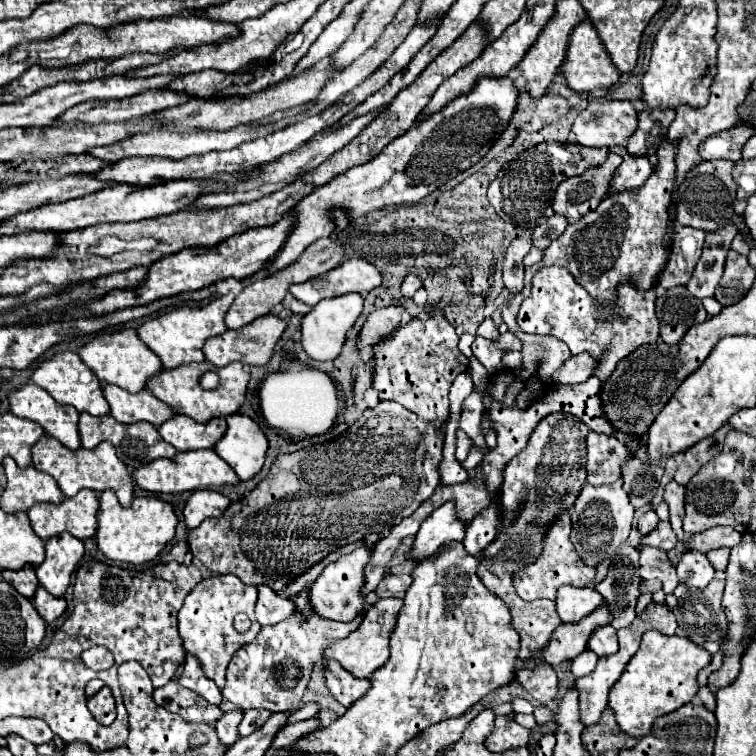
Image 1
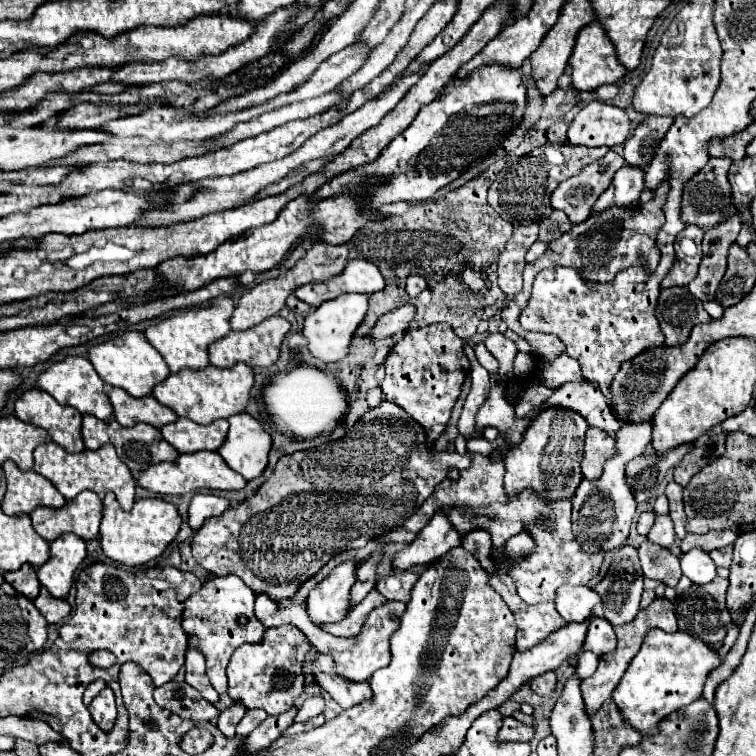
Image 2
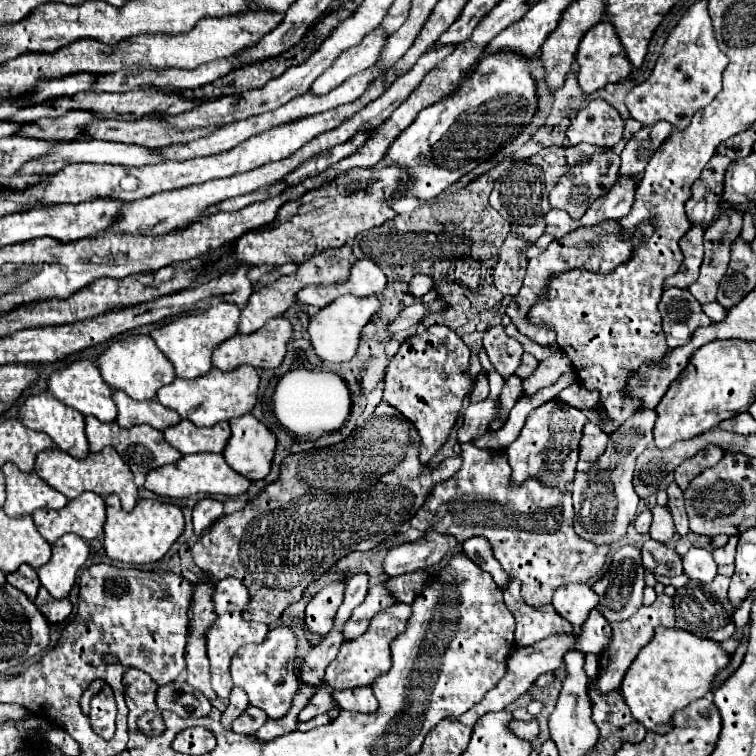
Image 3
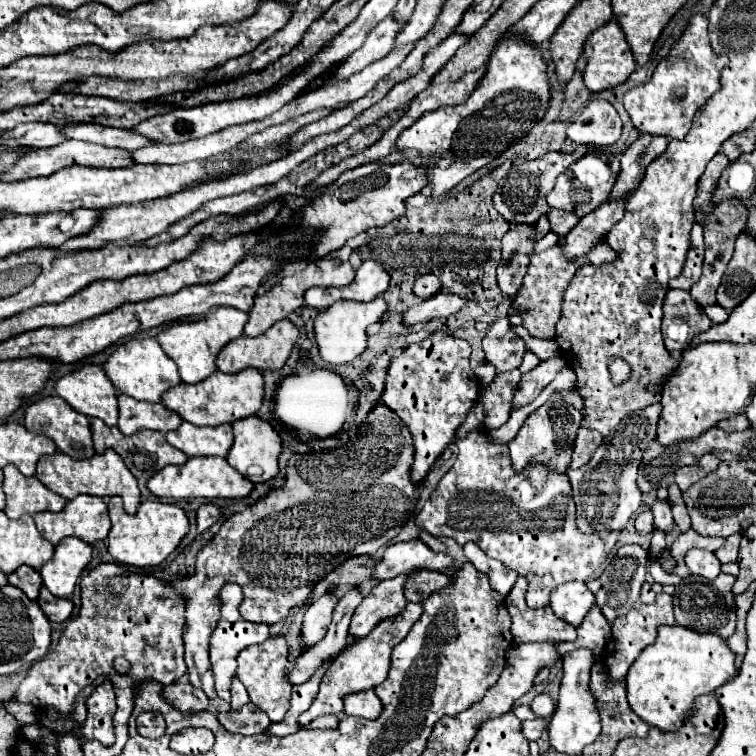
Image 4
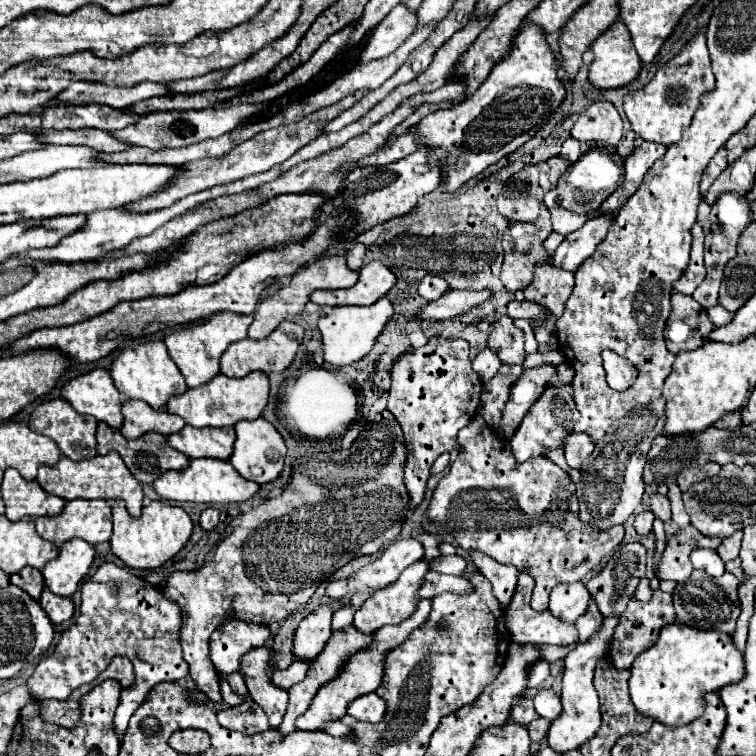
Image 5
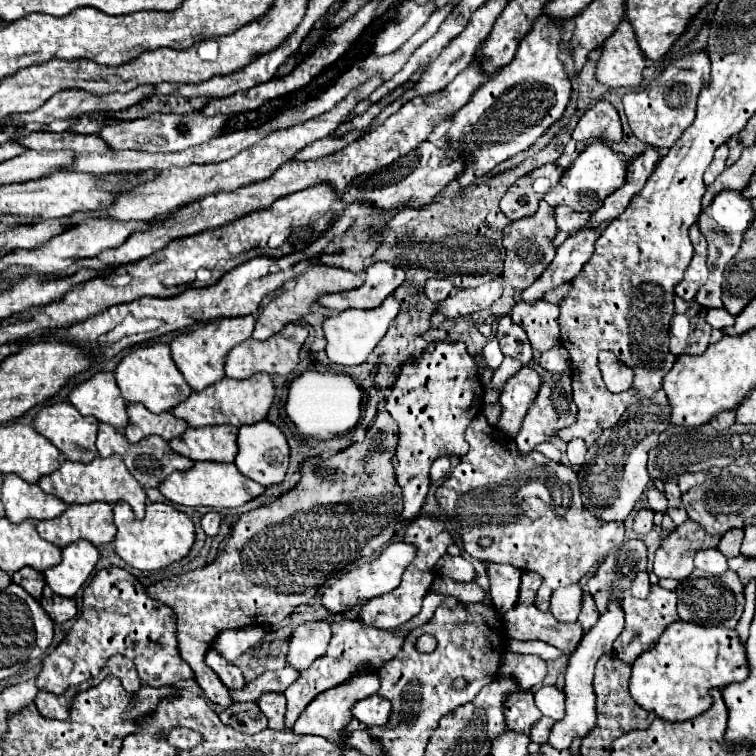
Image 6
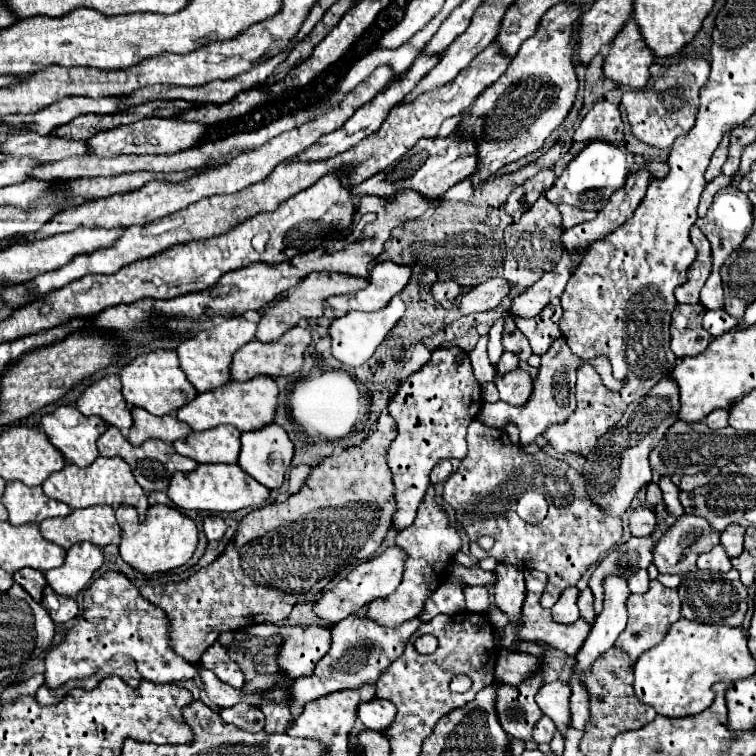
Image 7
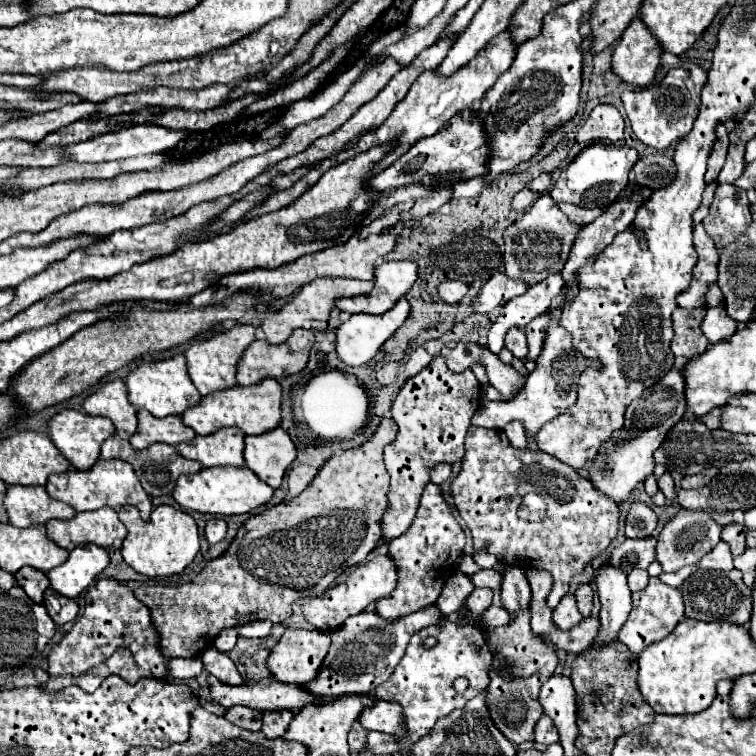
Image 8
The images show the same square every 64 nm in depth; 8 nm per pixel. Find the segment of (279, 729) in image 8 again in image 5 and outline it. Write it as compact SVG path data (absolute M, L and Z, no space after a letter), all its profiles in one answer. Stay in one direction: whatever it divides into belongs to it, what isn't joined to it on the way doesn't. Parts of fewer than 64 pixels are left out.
M266 646L254 648L246 656L242 656L242 674L246 676L246 686L248 686L250 698L266 712L266 716L270 720L270 728L276 730L282 724L282 718L284 718L284 712L286 712L286 706L288 706L288 692L282 690L282 688L276 688L268 680L268 674L272 674L272 670L274 670L274 656L276 656L276 652L266 648Z

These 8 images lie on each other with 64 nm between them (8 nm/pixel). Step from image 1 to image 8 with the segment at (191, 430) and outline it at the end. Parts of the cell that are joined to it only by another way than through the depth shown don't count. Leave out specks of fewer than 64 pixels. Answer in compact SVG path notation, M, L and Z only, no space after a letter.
M222 428L212 436L196 436L188 444L180 444L178 452L188 460L202 462L204 468L244 466L244 438L238 428Z

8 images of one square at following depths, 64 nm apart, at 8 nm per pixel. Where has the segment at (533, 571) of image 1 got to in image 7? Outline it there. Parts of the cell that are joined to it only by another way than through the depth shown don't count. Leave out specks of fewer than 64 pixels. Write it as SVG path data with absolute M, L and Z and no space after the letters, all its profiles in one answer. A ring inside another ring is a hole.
M474 420L468 426L468 454L460 462L456 474L444 482L444 500L460 514L458 522L470 536L472 556L484 558L486 554L502 564L512 564L522 570L548 572L548 588L544 590L542 604L552 608L560 594L568 586L576 586L580 576L596 562L600 562L614 544L622 538L622 522L618 516L608 516L586 492L586 480L564 460L558 460L546 452L528 454L508 440L508 434L500 428L488 428ZM480 536L492 536L494 546L486 552L478 546Z

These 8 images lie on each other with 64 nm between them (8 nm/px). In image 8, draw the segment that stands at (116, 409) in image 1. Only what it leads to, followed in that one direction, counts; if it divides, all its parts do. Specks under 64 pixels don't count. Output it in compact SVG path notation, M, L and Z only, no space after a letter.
M140 410L138 412L138 430L130 438L130 444L136 450L144 450L154 442L164 442L164 444L178 446L180 442L194 440L194 436L196 436L196 432L192 432L192 428L188 428L182 422L182 416L156 418L150 412Z

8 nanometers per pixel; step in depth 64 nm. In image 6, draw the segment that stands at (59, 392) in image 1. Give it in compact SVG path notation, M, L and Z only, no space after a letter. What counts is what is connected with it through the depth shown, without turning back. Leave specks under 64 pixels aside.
M98 372L94 378L78 384L70 392L70 404L84 416L96 416L114 428L126 428L126 402L116 386L112 372Z

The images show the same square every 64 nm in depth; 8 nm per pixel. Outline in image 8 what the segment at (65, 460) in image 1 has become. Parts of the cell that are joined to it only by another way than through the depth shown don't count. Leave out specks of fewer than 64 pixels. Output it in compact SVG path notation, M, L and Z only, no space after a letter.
M98 460L94 464L94 468L80 472L80 470L68 470L64 474L52 474L48 478L46 484L48 494L54 500L66 502L68 506L72 506L76 512L88 512L88 510L98 510L102 506L110 506L114 510L120 510L122 506L136 506L140 510L142 520L150 520L150 512L152 512L152 502L150 496L144 492L138 476L134 474L132 464L124 462L124 460Z

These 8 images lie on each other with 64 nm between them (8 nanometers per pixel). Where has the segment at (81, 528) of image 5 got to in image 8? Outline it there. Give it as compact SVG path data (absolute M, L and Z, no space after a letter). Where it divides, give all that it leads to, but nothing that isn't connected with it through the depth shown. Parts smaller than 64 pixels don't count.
M108 506L94 512L78 512L72 520L50 520L46 528L48 538L68 552L86 542L110 548L116 540L126 538L126 526L118 520L116 510Z

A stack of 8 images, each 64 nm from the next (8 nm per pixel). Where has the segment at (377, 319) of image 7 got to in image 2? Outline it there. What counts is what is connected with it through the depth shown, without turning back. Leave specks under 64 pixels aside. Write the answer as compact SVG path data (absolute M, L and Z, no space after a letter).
M344 294L338 296L336 300L328 300L328 304L322 304L316 312L306 316L304 322L304 336L308 338L308 348L314 358L324 360L324 362L338 362L348 354L352 336L356 328L362 324L368 312L368 296L364 294Z

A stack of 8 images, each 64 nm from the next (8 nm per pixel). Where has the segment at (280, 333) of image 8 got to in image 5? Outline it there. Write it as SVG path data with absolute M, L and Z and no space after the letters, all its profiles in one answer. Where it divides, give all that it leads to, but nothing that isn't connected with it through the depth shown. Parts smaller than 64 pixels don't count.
M324 256L324 258L316 260L314 264L302 268L300 272L296 272L296 276L292 276L292 284L290 286L280 288L272 298L268 298L268 300L258 304L258 308L254 312L254 322L252 322L252 328L250 328L248 336L254 338L254 340L264 338L264 336L272 334L280 326L280 322L292 320L294 316L302 314L302 310L308 304L310 294L314 290L340 290L340 288L350 288L356 282L358 282L358 272L350 270L344 264L344 256Z

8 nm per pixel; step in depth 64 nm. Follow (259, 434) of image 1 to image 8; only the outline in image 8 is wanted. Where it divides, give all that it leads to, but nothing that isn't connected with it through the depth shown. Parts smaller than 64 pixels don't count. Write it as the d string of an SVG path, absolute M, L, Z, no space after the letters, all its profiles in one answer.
M276 428L260 436L246 436L244 458L246 466L260 480L272 488L278 488L288 466L296 458L296 446L282 428Z

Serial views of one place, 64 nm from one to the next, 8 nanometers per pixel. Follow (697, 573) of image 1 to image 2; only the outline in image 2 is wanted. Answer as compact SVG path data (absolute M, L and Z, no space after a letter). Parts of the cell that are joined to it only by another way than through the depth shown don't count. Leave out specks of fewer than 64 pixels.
M692 548L690 552L682 554L682 572L694 582L694 584L708 584L712 578L716 578L716 566L710 558L710 554L702 548Z

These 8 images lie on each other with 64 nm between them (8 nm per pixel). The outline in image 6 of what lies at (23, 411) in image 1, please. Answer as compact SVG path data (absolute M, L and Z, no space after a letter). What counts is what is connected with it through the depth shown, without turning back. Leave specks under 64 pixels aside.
M70 402L52 404L52 406L44 408L34 420L36 432L46 436L66 456L66 460L84 462L84 464L90 464L98 456L98 450L96 450L96 444L94 444L96 434L98 434L98 424L100 422L94 416L82 416Z

